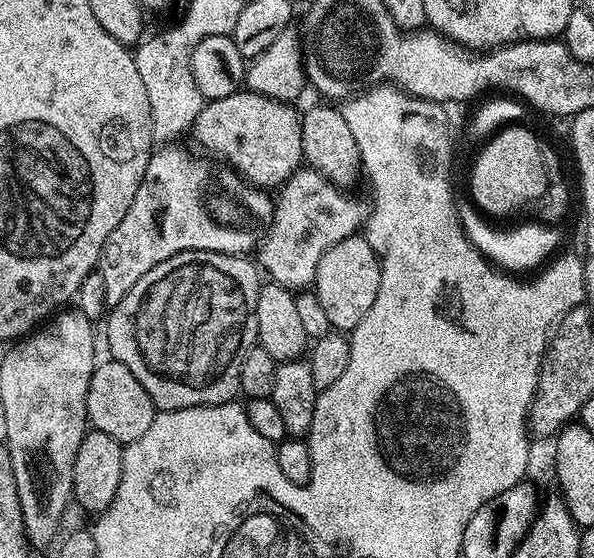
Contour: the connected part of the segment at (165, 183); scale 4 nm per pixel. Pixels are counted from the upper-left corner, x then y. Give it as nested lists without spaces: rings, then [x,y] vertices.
[[[173,144],[166,148],[158,147],[149,159],[143,182],[139,182],[139,190],[135,190],[135,198],[131,198],[131,206],[127,206],[127,214],[123,214],[123,222],[119,222],[115,230],[111,230],[107,242],[101,248],[99,271],[105,287],[106,305],[119,303],[127,290],[131,290],[131,286],[135,286],[135,282],[139,282],[139,278],[143,278],[143,274],[151,270],[151,266],[180,252],[207,250],[232,256],[252,253],[258,247],[259,233],[262,231],[263,221],[270,215],[271,208],[268,203],[265,205],[265,200],[261,197],[264,195],[260,191],[248,191],[242,196],[237,188],[228,192],[221,185],[220,178],[203,161],[193,160],[191,153],[184,152]]]

